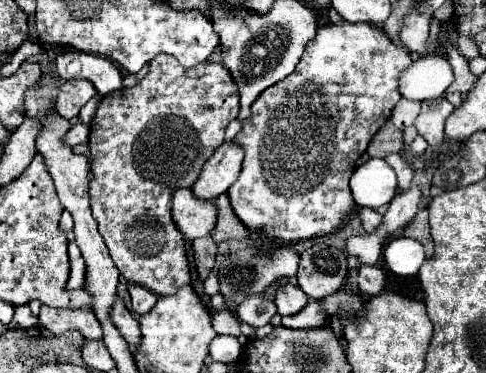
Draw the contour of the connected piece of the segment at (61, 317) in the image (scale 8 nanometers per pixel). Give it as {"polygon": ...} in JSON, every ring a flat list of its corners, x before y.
{"polygon":[[41,306,39,324,53,334,77,330,85,340,101,340,101,326,89,308,49,308]]}

